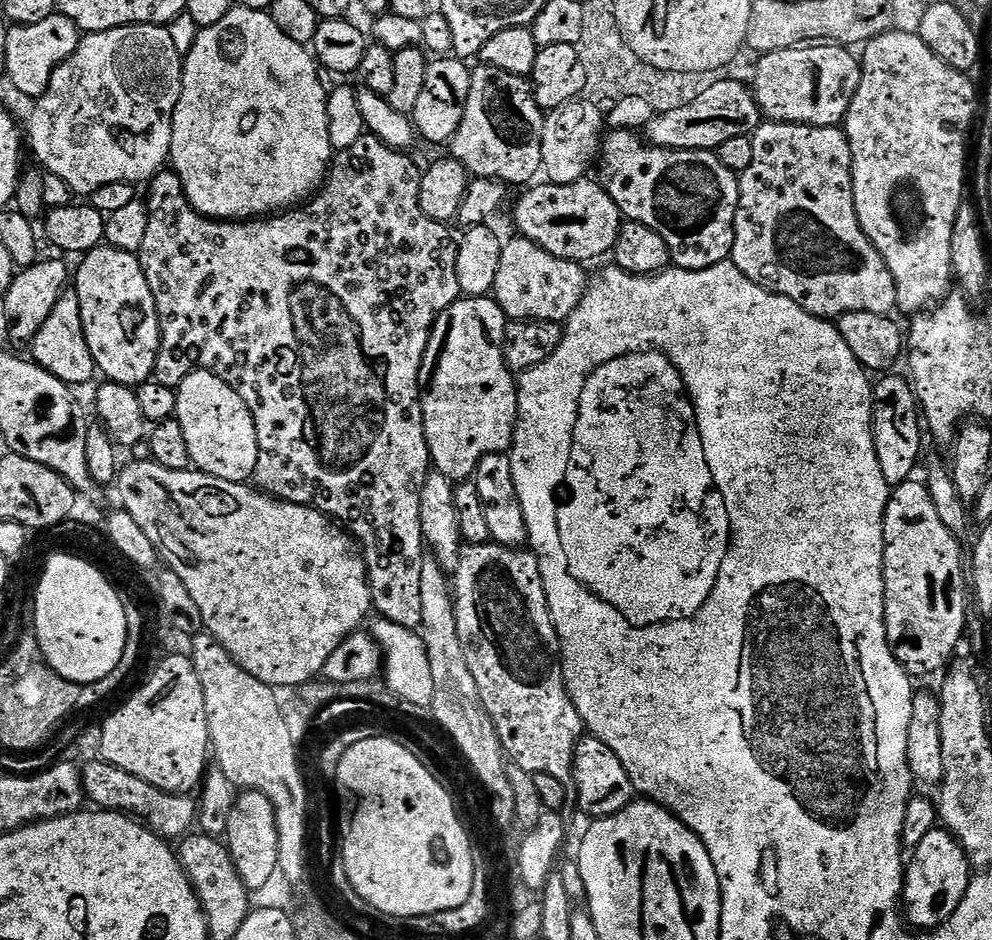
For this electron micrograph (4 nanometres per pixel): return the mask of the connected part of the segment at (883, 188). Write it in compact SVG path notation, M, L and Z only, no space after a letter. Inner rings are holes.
M889 30L869 40L862 52L862 71L860 85L848 107L846 131L852 150L852 193L858 220L870 242L884 256L886 266L894 274L896 282L896 306L902 313L919 314L936 307L941 300L950 294L948 288L954 284L952 270L952 239L954 224L960 213L960 208L966 202L966 181L970 176L970 144L968 135L972 132L972 119L976 116L976 88L972 85L972 76L951 68L919 34L914 32L898 32Z

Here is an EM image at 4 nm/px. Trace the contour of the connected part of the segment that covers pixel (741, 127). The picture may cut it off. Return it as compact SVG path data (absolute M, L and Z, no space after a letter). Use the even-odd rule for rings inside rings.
M717 79L695 102L690 102L690 106L682 106L679 110L661 112L653 119L650 125L651 143L658 148L677 148L680 152L689 150L703 152L705 150L718 150L722 142L730 142L730 138L739 136L751 136L762 123L762 111L760 103L756 100L755 91L748 88L740 80L720 80Z

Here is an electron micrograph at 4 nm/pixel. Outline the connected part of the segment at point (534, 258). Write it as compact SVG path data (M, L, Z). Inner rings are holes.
M515 238L503 245L500 249L500 265L498 266L498 278L494 289L494 299L500 305L505 317L509 321L519 322L564 322L576 311L583 300L590 279L583 272L581 265L574 260L563 260L554 254L550 254L542 246L538 246L532 240Z

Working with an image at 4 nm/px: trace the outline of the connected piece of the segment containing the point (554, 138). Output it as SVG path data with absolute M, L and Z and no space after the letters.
M577 98L563 107L553 109L543 128L543 162L545 179L556 185L570 185L585 179L590 166L597 161L606 134L606 114L603 107L585 98Z

